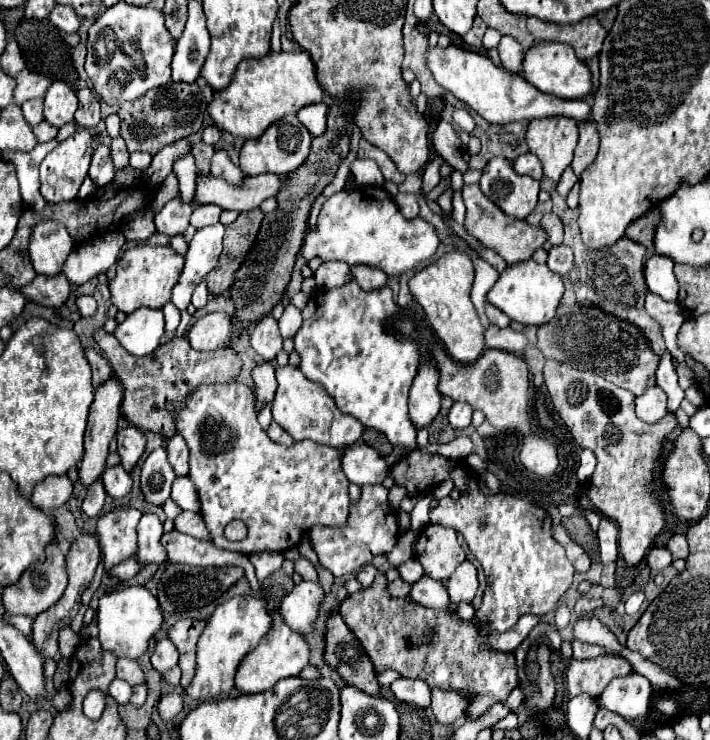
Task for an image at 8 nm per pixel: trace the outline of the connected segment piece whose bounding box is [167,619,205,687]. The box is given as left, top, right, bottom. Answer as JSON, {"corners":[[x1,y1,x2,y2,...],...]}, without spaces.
{"corners":[[179,619,169,631,169,639,179,651,179,667,183,671,181,687,189,687,193,675,195,675,195,651,197,651,197,639,203,633,205,621,199,619]]}

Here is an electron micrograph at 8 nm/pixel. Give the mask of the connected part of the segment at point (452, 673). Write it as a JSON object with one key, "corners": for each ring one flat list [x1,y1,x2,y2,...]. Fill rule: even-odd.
{"corners":[[377,573,375,585,349,595,339,607,339,613,343,615,343,619,347,621,347,625,355,633,355,637,361,641,361,645,367,651,369,659,373,661,373,667,377,673,381,673,385,669,393,669,403,677,423,679,429,683,429,687,459,691,463,695,467,695,467,699,469,699,467,717,471,717,471,719,481,717,495,703,501,703,509,697,509,693,517,687,517,665,515,665,513,653,497,651,497,649,491,649,489,645,481,643,477,625,473,621,463,621,455,609,447,607,447,609,433,611,433,609,417,605,409,599,395,599,385,591,385,583,387,583,385,573],[427,633,431,633,431,645,425,645,419,649,415,649,415,647,407,649,407,639,413,639,419,635,425,637]]}

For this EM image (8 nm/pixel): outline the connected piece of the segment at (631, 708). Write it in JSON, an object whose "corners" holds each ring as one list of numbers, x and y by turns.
{"corners":[[639,673,615,677,597,697,597,703,603,709,623,715,625,719,641,717,651,705,651,683]]}

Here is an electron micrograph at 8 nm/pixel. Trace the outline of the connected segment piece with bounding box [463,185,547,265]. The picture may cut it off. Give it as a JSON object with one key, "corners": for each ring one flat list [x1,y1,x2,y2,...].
{"corners":[[465,185,463,187,463,201,465,201,465,207,467,207,465,221,463,221,465,231,471,237,475,237,483,247,493,249,495,253,499,253,507,261,507,265,531,259,533,251,539,249,547,241,547,235,545,235,545,231,541,227,531,227,523,219,513,219,513,217,505,215,499,207,495,207,483,195,483,191,479,189,479,185]]}

